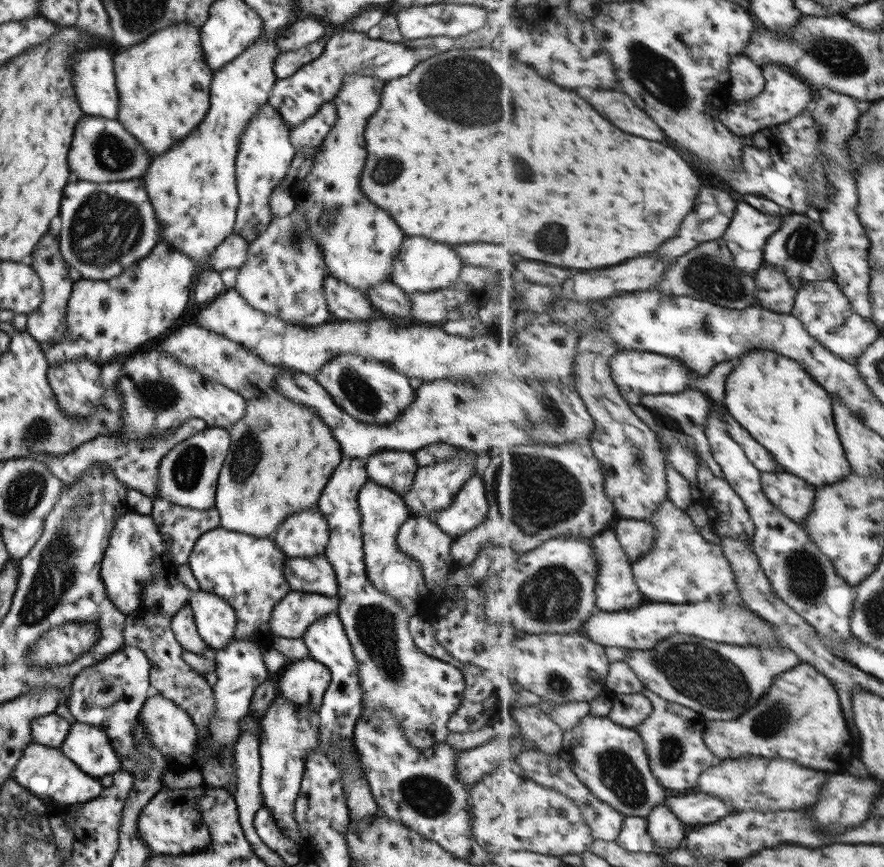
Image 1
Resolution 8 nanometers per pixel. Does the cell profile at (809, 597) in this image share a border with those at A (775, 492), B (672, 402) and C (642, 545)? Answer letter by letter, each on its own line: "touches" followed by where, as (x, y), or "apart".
A: touches (774, 504)
B: touches (710, 443)
C: apart

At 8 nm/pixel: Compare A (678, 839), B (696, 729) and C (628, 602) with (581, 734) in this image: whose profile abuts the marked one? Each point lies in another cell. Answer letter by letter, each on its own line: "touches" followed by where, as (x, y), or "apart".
A: touches (654, 808)
B: touches (649, 761)
C: apart

